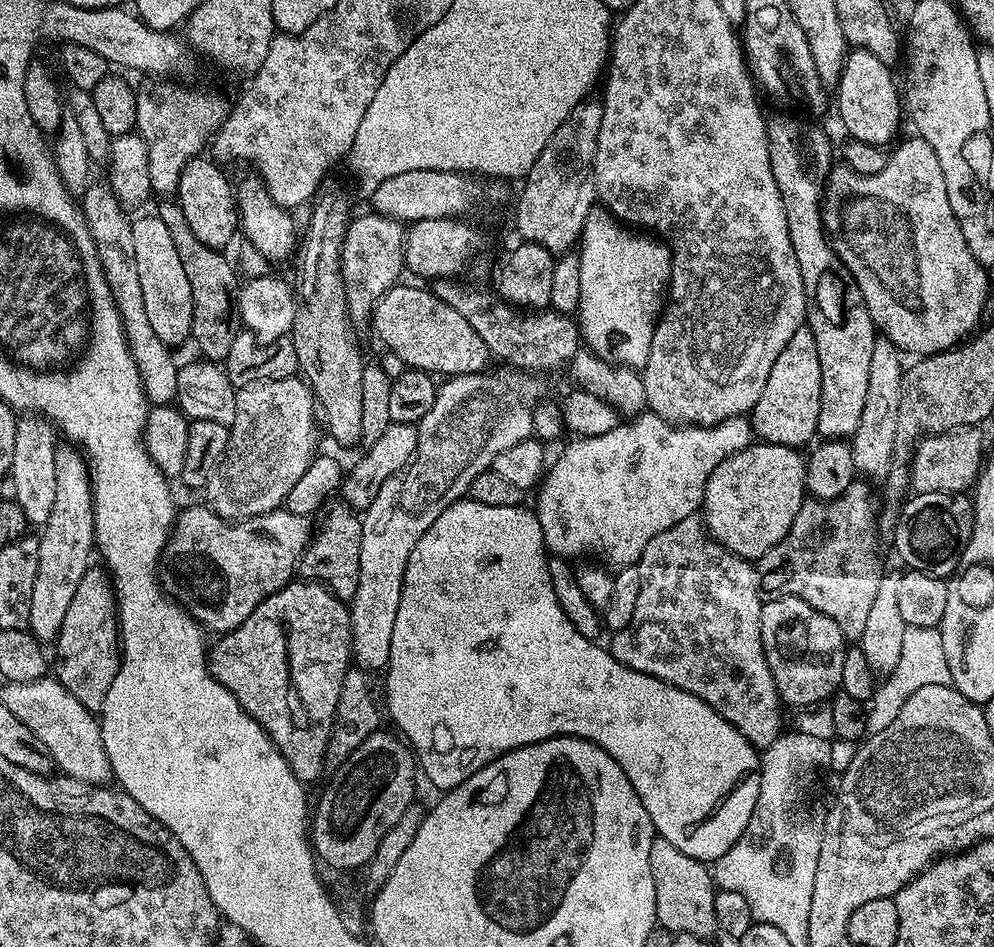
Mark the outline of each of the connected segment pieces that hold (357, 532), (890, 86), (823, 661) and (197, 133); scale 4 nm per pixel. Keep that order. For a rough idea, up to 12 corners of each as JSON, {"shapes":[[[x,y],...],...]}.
{"shapes":[[[337,502],[298,561],[339,600],[358,590],[362,519]],[[861,48],[834,89],[853,141],[897,139],[902,92],[885,61]],[[797,596],[760,605],[781,701],[831,701],[846,651],[838,622]],[[204,92],[137,95],[153,193],[175,193],[226,104]]]}

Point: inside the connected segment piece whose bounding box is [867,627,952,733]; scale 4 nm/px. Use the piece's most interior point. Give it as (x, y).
(923, 663)

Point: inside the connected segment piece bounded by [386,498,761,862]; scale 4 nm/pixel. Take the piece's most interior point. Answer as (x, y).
(483, 661)

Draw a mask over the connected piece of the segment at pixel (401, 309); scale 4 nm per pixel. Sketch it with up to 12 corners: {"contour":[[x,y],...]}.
{"contour":[[427,287],[382,294],[370,328],[408,368],[485,371],[474,326]]}

